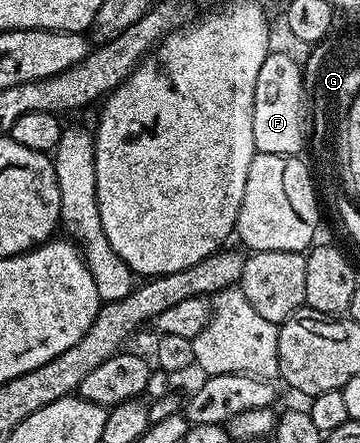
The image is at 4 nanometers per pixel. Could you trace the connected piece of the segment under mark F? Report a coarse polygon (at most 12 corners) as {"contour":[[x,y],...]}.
{"contour":[[267,53],[252,107],[257,152],[303,152],[303,66]]}

